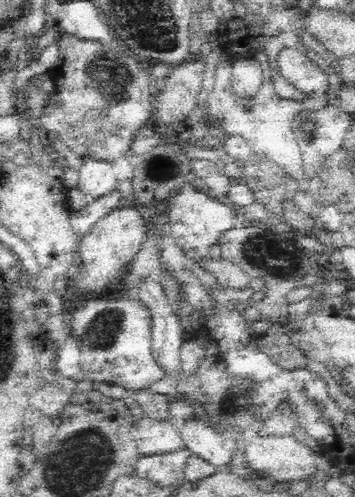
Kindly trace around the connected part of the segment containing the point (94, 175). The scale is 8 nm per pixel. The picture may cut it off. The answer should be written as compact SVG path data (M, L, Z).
M86 159L78 167L78 189L89 200L108 196L116 190L117 173L110 162Z

